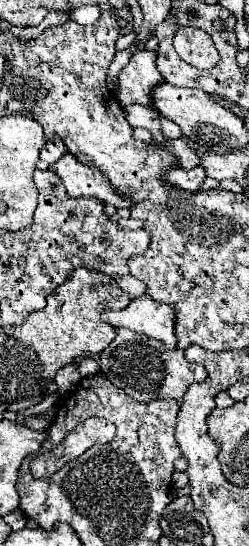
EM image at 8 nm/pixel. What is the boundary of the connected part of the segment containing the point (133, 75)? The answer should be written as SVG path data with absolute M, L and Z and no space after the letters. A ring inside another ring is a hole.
M146 49L136 51L130 63L120 71L118 81L120 81L120 91L118 91L120 105L138 103L148 109L154 109L150 99L152 89L164 83L164 77L156 69L156 53Z

